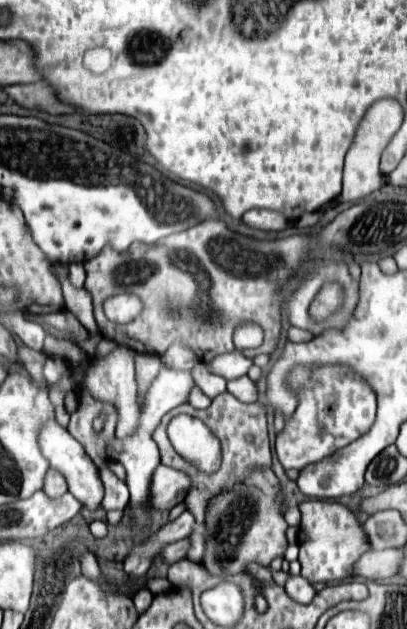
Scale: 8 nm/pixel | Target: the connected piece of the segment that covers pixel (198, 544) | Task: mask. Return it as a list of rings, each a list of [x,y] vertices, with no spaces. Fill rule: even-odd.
[[[197,526],[189,538],[191,538],[191,552],[187,554],[187,558],[201,564],[203,556],[205,556],[205,532],[203,532],[203,528]]]

